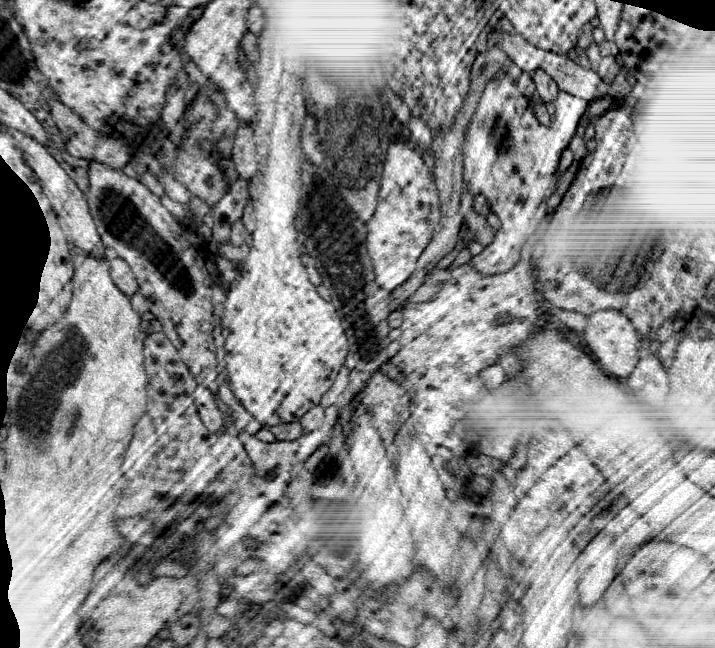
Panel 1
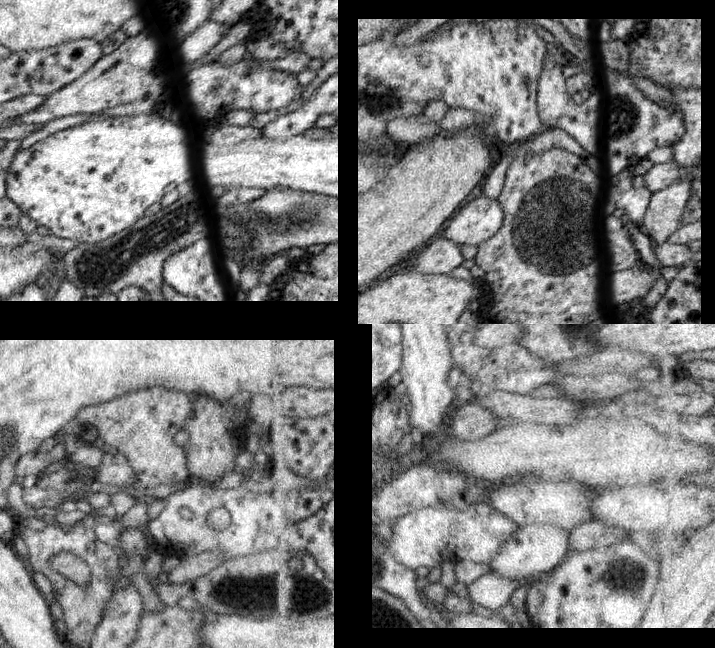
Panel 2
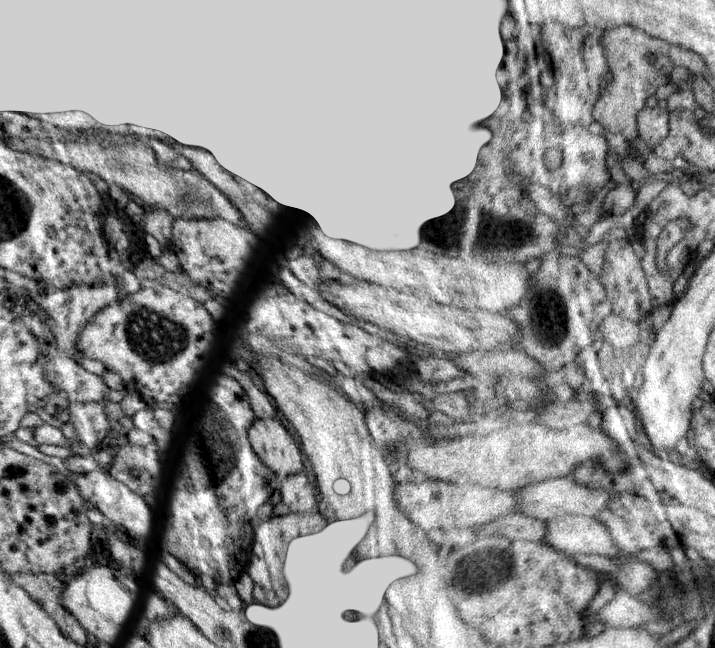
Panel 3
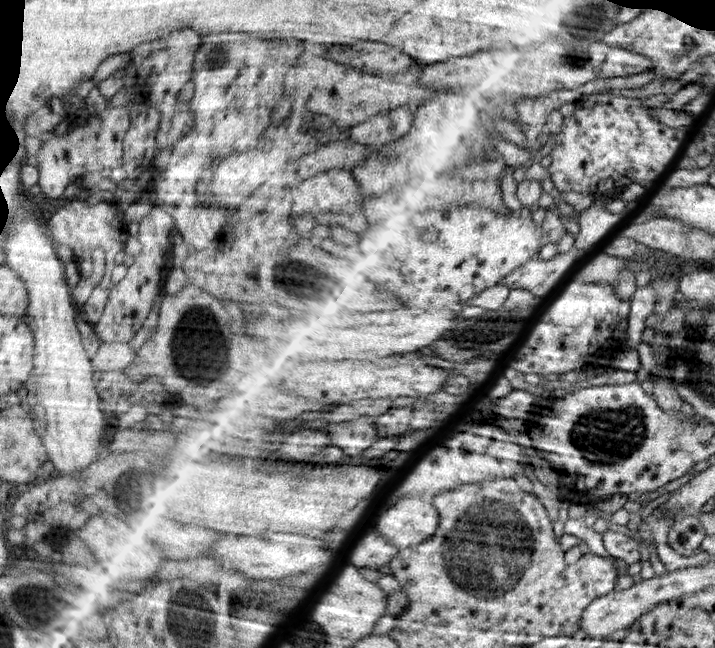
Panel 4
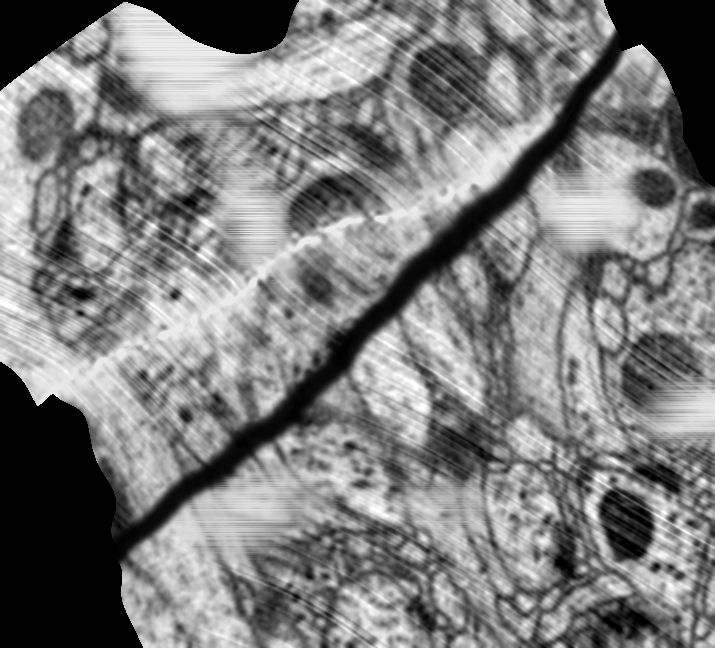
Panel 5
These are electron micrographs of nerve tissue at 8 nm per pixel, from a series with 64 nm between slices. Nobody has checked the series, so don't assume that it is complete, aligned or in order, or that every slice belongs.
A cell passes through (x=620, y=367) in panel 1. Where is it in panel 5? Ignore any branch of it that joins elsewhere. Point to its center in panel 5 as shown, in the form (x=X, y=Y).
(x=608, y=323)

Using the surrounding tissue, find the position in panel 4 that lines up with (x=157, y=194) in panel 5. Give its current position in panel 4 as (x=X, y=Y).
(x=100, y=212)

